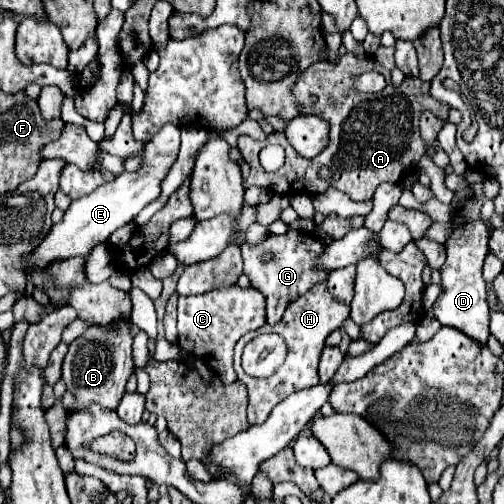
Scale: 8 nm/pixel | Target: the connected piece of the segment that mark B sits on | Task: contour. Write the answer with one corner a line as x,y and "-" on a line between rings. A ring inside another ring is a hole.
131,318
119,320
119,324
107,324
111,332
105,332
103,326
89,326
83,336
69,344
69,352
63,360
63,380
67,392
75,396
75,406
69,412
81,412
91,404
101,404
107,410
117,410
119,400
125,394
125,384
133,374
133,356
131,356

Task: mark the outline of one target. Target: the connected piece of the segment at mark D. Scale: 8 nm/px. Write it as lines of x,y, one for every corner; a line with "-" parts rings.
481,220
459,224
445,242
447,260
441,268
441,296
433,304
433,314
443,326
451,326
471,336
479,344
487,344
489,338
489,304
487,304
487,284
481,276
483,262
487,256
487,242
491,238
491,228

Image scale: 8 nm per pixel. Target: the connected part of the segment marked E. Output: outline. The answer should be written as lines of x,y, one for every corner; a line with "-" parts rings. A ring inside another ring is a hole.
165,124
147,144
145,152
141,154
145,164
139,172
123,172
113,182
101,184
95,192
73,200
67,212
63,214
63,220
59,224
53,224
49,234
43,238
43,242
27,256
25,260
25,276
27,284
26,297
32,296
34,284
31,282
31,272
47,268
53,262
75,258
75,256
87,256
97,244
107,242
107,238
121,226
125,226
129,220
133,220
149,202
153,202
161,194
161,180
173,166
179,154
179,128
173,124
-
57,248
57,250
55,250

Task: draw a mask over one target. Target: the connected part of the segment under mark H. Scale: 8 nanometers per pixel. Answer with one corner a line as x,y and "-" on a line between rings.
323,280
323,284
315,284
315,288
307,290
303,296
299,296
299,300
295,300
285,316
281,318
279,324
275,326
269,326
265,324
261,328
261,332
275,332
275,334
281,334
285,338
285,344
287,344
287,358
285,358
285,364
269,378
253,378
253,376
247,376
241,368
241,354
243,354
243,348
247,342
251,342
259,330
255,332
249,332
245,334
237,346
235,346
235,372
239,376
239,380
247,386
247,396
249,396
249,408
247,408
247,414
249,414
249,424
263,424
263,420
267,420
269,412
273,410
275,404
279,404
285,396
297,392
297,390
305,390
309,386
317,386
319,384
319,376
317,376
317,364
319,364
319,356
321,356
321,350
325,346
325,338
335,330
335,328
341,328
343,320
349,316
349,306
343,304
341,300
335,300
329,292
327,292
327,282

